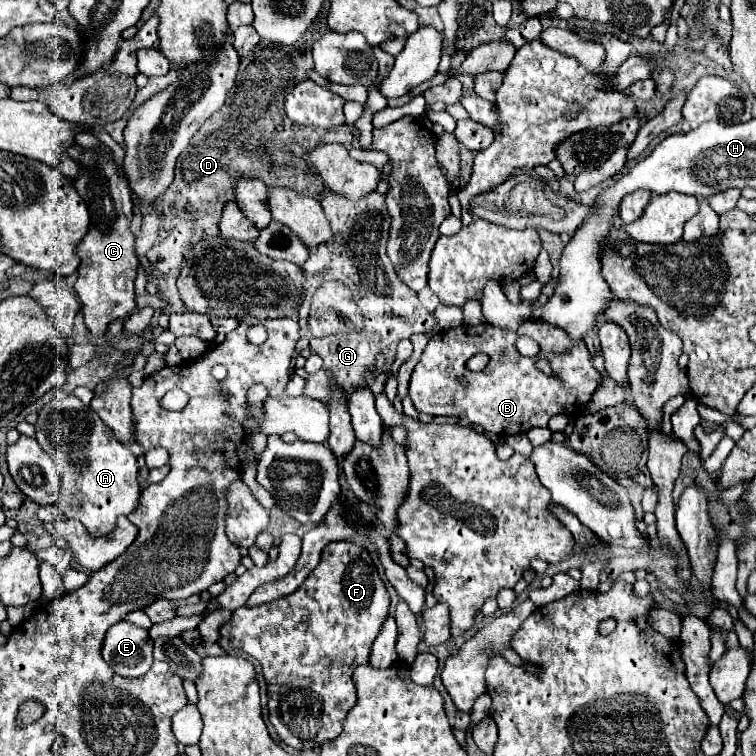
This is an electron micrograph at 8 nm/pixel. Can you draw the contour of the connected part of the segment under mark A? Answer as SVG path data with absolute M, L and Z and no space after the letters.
M66 396L64 400L56 400L46 404L40 410L36 422L36 440L38 444L54 458L60 474L62 474L62 490L56 506L66 518L74 518L82 522L90 534L106 536L116 528L118 516L130 516L140 506L140 484L138 484L138 466L132 452L128 452L112 434L112 430L90 410L90 406L82 404L76 396Z

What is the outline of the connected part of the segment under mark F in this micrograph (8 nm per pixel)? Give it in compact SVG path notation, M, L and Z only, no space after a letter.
M342 540L342 542L330 542L324 552L322 552L322 558L320 558L320 564L308 574L308 578L304 580L304 584L288 594L288 596L282 596L274 602L268 602L268 604L262 604L262 606L256 606L256 608L238 608L234 614L232 614L232 620L226 622L222 628L220 628L220 646L224 650L230 650L230 648L242 648L246 654L250 654L252 658L256 658L260 664L262 664L262 672L264 672L264 678L266 678L266 686L268 686L268 710L270 710L270 722L274 724L276 732L278 732L278 738L282 742L286 742L290 748L302 752L302 750L314 750L318 748L322 742L326 740L332 740L336 736L340 736L342 732L342 720L344 716L348 714L348 710L356 704L356 688L354 688L354 682L352 682L352 672L360 666L360 664L368 664L368 656L370 656L370 650L372 650L372 644L376 640L376 636L380 634L380 628L388 616L388 606L390 606L390 598L388 598L388 590L376 570L376 564L372 562L370 558L370 552L364 548L364 546L356 546L354 542L348 542L348 540Z

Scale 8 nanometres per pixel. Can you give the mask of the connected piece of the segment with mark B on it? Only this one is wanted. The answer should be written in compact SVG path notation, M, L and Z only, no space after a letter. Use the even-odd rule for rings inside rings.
M524 320L518 330L508 330L492 324L458 326L448 332L436 334L422 352L410 380L410 398L414 406L432 416L466 418L470 424L498 436L526 434L532 428L546 428L548 420L556 414L568 414L572 408L580 410L588 404L594 392L602 386L602 374L590 366L590 352L586 344L570 344L560 328L540 324L540 320ZM528 336L538 342L540 352L522 356L516 350L516 340ZM562 344L562 346L558 346ZM558 350L566 350L558 354ZM476 354L490 354L490 362L482 372L466 370L466 360ZM538 360L548 360L550 368L560 374L562 384L536 368ZM466 380L464 382L460 382Z

